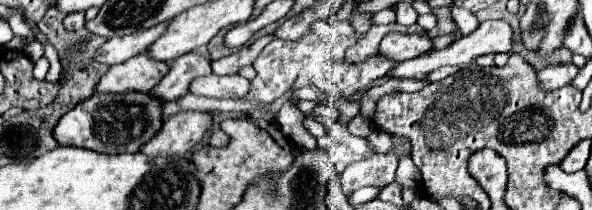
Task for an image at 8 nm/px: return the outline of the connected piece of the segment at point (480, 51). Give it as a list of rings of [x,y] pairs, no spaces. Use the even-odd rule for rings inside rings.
[[[489,20],[489,22],[483,22],[473,34],[465,36],[465,38],[459,38],[455,40],[451,46],[443,48],[443,50],[431,50],[429,54],[423,54],[419,58],[411,58],[411,60],[405,60],[405,62],[399,62],[391,72],[389,72],[389,78],[397,78],[397,80],[405,80],[405,78],[413,78],[413,80],[427,80],[429,72],[441,68],[441,66],[469,66],[471,62],[475,62],[477,56],[483,56],[483,54],[499,54],[499,52],[509,52],[511,50],[511,26],[503,20]]]

